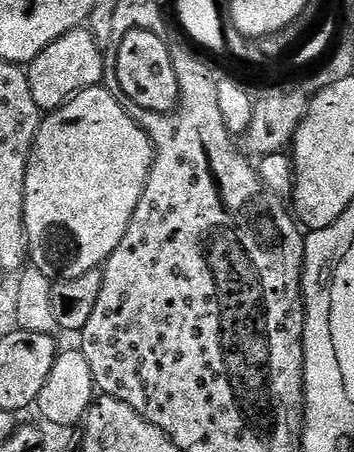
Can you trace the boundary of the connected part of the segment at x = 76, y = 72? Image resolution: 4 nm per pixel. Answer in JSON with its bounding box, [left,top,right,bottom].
[26,26,104,113]

